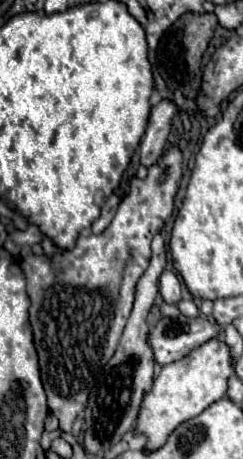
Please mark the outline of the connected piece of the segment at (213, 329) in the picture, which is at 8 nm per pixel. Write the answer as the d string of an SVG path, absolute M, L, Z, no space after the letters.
M165 317L149 327L147 345L155 353L157 365L167 365L183 359L201 343L219 335L219 325L203 317Z

